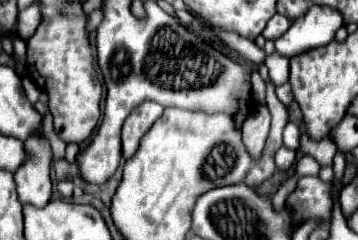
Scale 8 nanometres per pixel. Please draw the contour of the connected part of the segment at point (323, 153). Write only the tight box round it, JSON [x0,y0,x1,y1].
[299,129,337,167]

